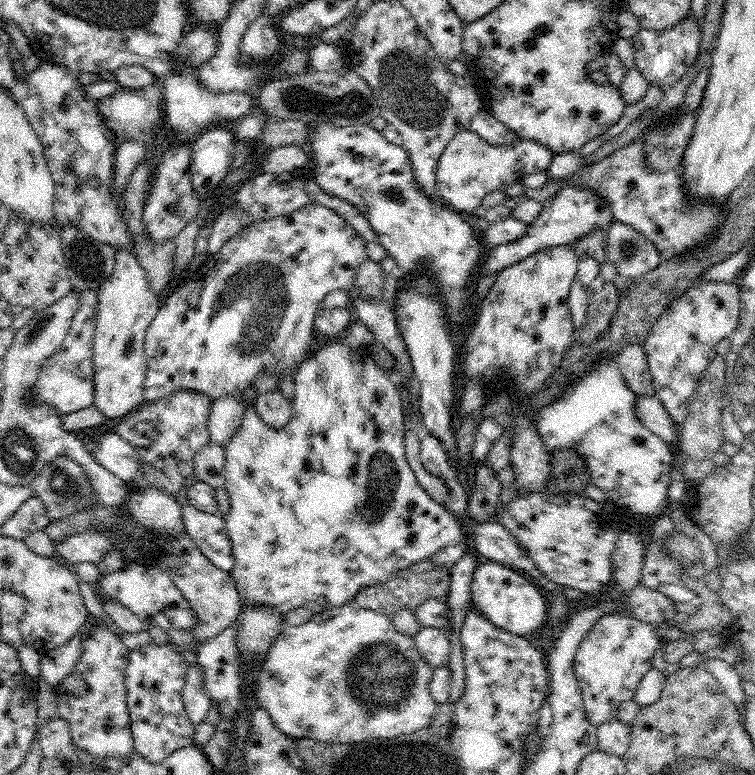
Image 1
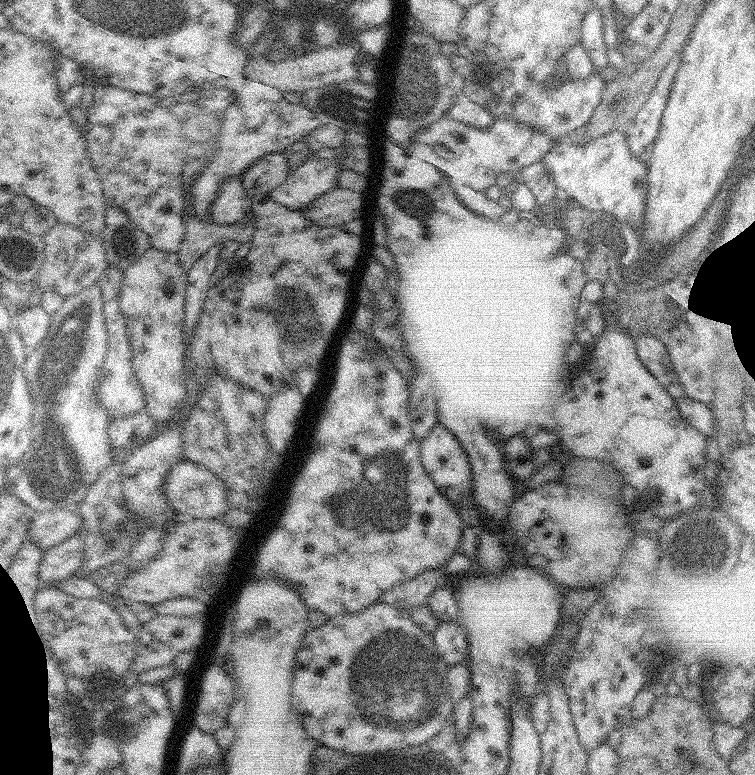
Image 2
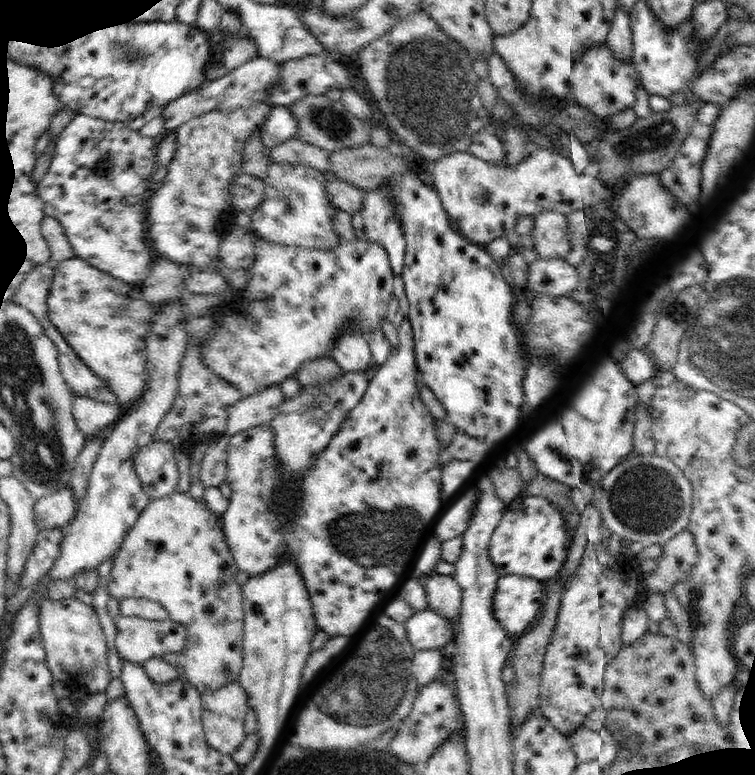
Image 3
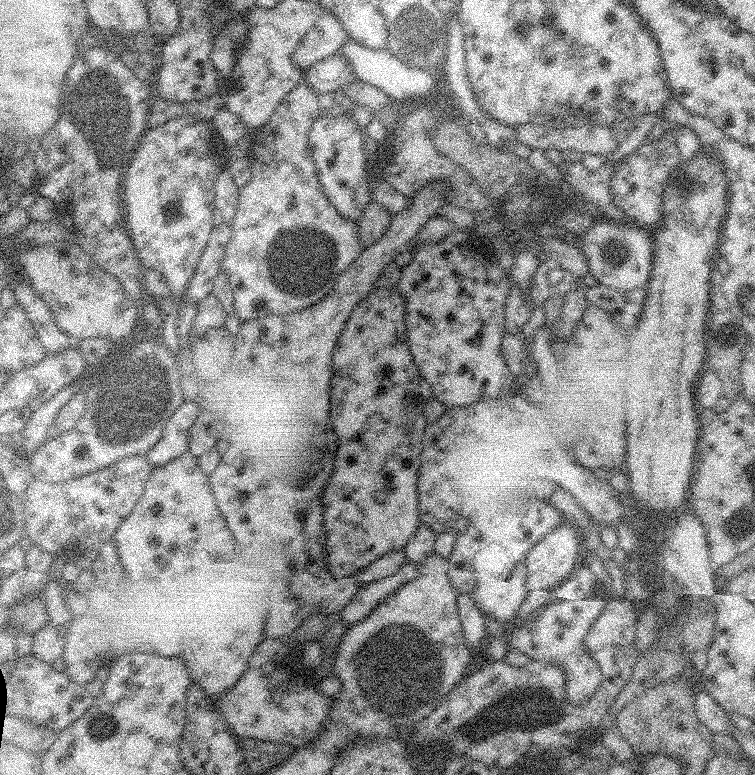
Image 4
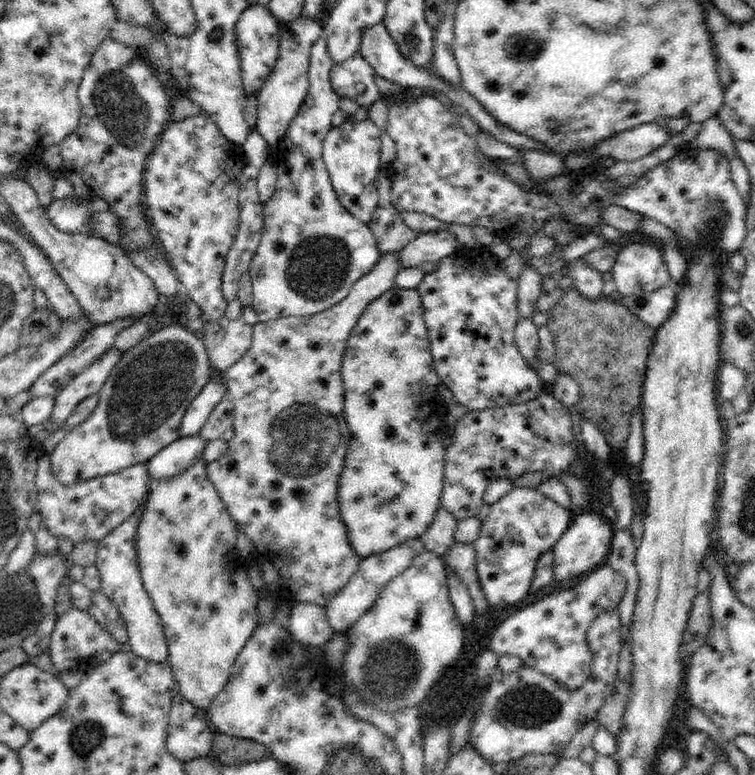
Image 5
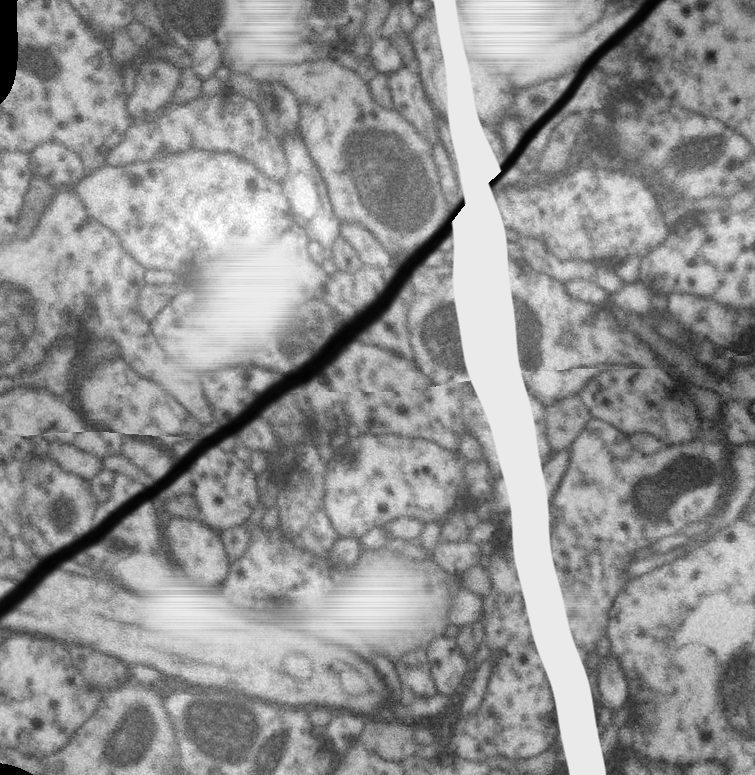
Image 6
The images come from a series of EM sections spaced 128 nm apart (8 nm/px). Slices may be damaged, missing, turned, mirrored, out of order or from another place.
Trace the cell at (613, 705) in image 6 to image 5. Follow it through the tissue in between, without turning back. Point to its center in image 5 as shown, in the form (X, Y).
(631, 146)

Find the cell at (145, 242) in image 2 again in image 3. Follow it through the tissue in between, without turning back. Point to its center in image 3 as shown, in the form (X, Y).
(53, 232)

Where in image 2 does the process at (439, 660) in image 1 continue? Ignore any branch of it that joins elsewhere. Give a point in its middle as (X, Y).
(451, 642)

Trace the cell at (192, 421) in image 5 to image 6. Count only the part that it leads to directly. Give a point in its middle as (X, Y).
(370, 253)

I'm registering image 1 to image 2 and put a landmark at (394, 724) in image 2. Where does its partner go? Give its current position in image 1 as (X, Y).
(377, 715)

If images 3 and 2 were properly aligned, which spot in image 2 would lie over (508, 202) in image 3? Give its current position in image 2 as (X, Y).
(485, 156)

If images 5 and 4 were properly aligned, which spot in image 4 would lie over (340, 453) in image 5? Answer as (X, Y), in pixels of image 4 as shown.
(331, 461)

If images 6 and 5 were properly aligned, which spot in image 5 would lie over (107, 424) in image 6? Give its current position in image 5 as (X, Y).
(440, 635)

